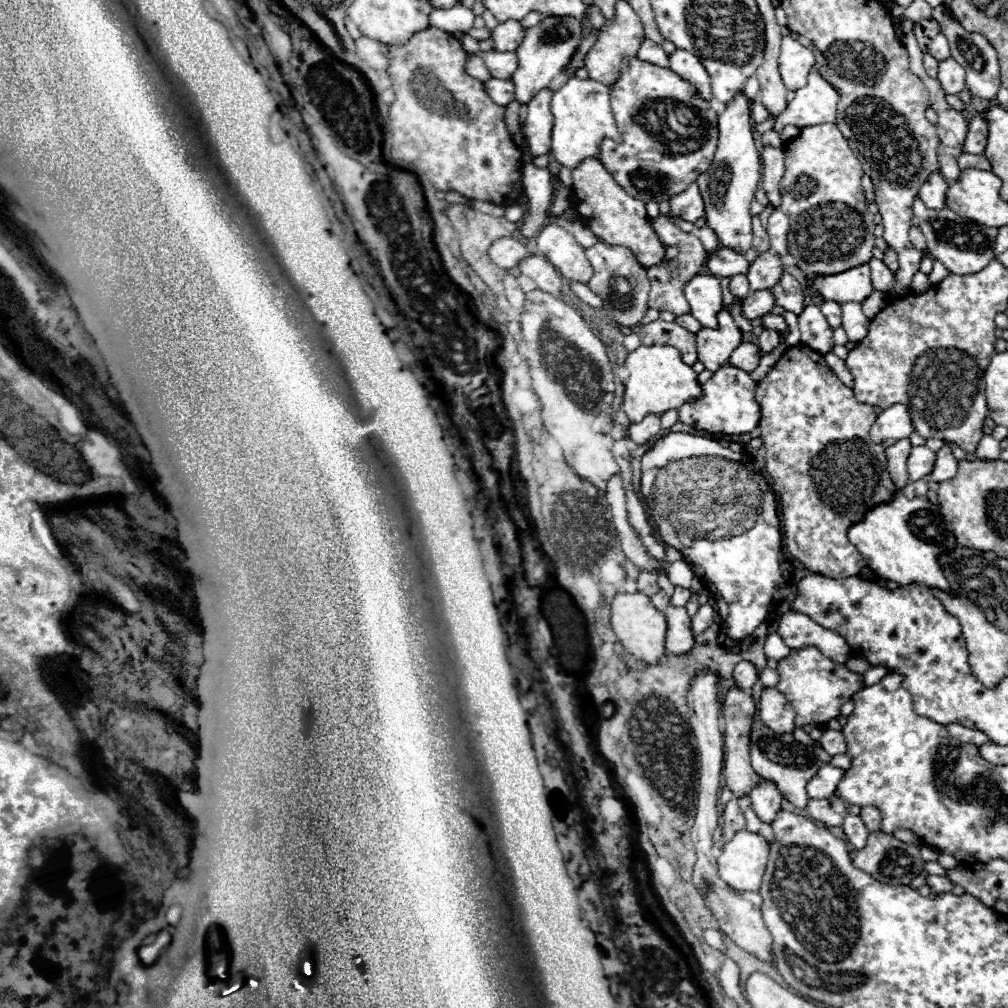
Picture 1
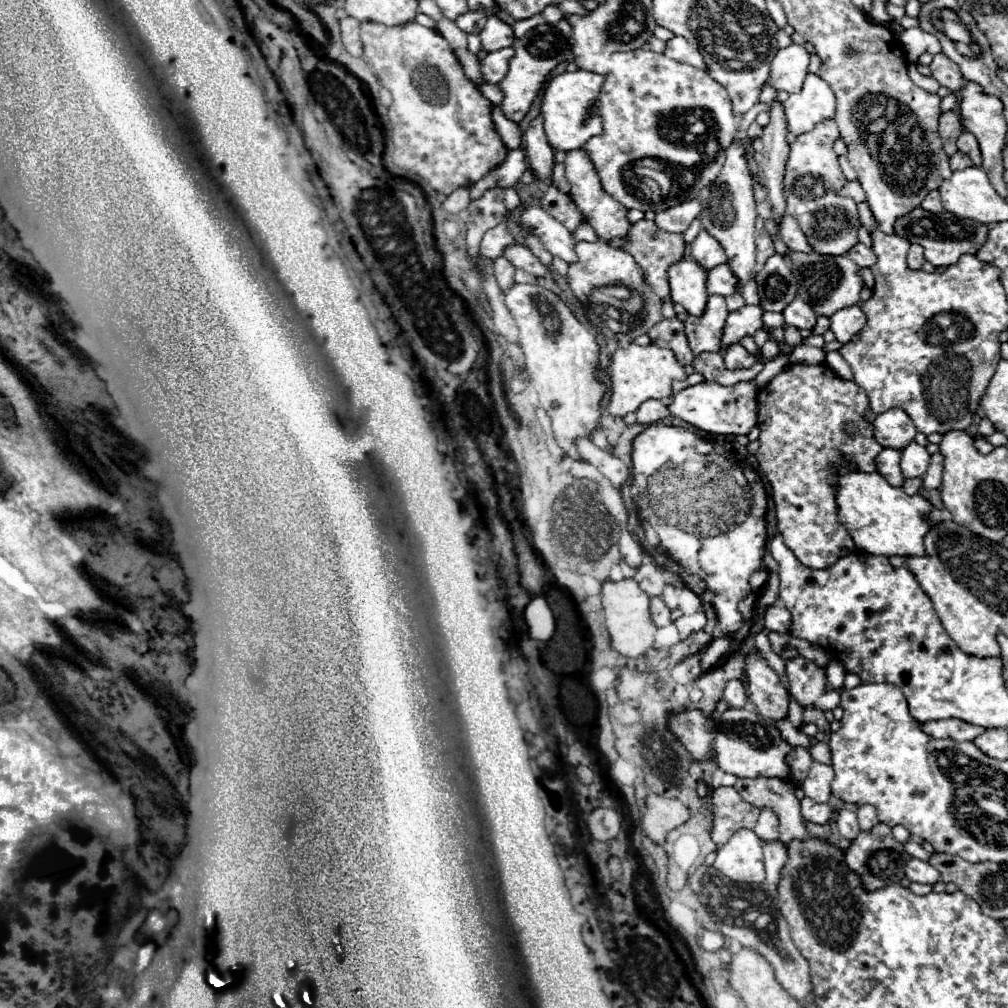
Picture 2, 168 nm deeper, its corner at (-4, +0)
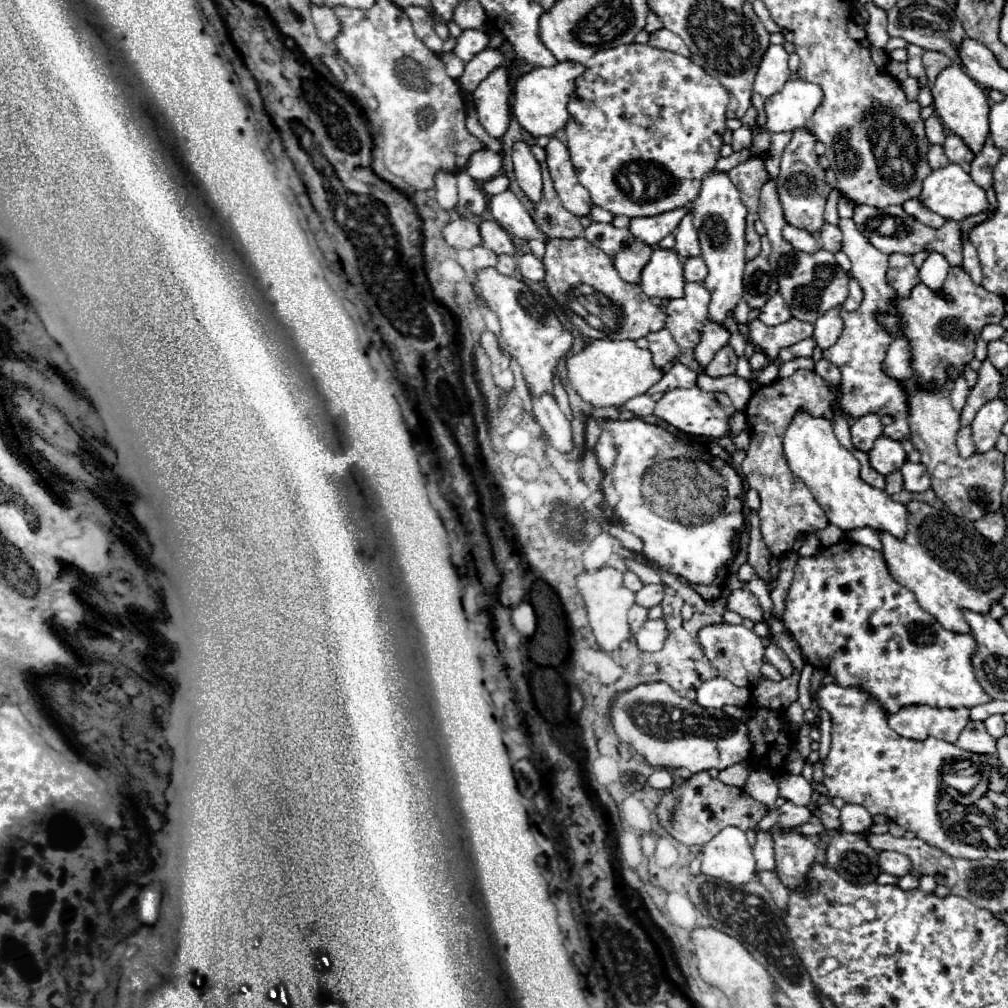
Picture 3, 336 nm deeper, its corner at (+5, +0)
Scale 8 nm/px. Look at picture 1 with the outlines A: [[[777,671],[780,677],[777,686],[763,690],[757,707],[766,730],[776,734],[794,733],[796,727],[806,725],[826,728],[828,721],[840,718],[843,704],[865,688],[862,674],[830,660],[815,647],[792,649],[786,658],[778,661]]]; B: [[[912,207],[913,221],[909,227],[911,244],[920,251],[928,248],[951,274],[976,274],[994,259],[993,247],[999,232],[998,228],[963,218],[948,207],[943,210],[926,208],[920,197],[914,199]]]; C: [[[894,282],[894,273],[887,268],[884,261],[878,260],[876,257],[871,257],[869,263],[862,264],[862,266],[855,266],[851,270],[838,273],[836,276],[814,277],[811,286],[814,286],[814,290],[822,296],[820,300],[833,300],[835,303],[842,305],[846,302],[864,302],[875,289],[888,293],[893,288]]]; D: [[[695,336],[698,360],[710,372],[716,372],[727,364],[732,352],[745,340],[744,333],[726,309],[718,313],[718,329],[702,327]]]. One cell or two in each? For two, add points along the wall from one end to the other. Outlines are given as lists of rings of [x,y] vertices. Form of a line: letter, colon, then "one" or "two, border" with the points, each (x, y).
A: two, border (775, 688), (793, 707), (795, 712), (794, 721), (797, 726)
B: two, border (911, 224), (919, 227), (927, 247)
C: two, border (866, 266), (870, 268), (871, 283), (875, 288)
D: one

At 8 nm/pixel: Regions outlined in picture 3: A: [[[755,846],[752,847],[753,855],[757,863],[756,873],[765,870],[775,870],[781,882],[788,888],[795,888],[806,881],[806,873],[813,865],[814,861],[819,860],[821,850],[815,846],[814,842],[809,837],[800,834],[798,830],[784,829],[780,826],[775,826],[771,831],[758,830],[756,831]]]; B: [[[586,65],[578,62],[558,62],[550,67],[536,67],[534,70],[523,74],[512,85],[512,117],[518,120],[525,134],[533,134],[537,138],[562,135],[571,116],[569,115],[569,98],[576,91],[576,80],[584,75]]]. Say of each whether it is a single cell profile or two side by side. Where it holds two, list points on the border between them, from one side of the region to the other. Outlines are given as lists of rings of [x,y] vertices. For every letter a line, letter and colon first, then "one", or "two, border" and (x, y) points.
A: two, border (771, 831), (773, 850), (775, 869)
B: one

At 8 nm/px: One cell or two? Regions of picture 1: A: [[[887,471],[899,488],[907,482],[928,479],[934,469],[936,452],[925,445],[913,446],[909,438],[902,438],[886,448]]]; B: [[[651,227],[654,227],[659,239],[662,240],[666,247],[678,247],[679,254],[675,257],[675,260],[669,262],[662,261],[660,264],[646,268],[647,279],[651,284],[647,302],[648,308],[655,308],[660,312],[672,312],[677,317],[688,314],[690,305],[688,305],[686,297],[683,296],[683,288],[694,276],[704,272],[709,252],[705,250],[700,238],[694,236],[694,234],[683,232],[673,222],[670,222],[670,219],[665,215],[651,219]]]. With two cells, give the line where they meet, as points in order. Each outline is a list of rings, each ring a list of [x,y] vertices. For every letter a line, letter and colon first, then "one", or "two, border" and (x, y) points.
A: two, border (913, 446), (910, 449), (906, 462), (909, 481)
B: one

